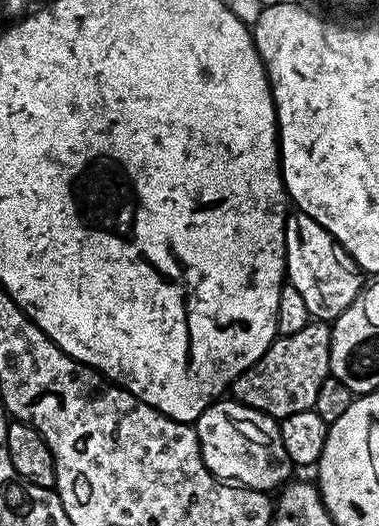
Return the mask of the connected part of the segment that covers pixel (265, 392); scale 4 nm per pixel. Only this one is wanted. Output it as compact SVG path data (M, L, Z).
M311 322L296 334L278 336L258 363L235 378L233 399L281 422L288 414L313 408L320 386L330 375L330 329L326 322Z

